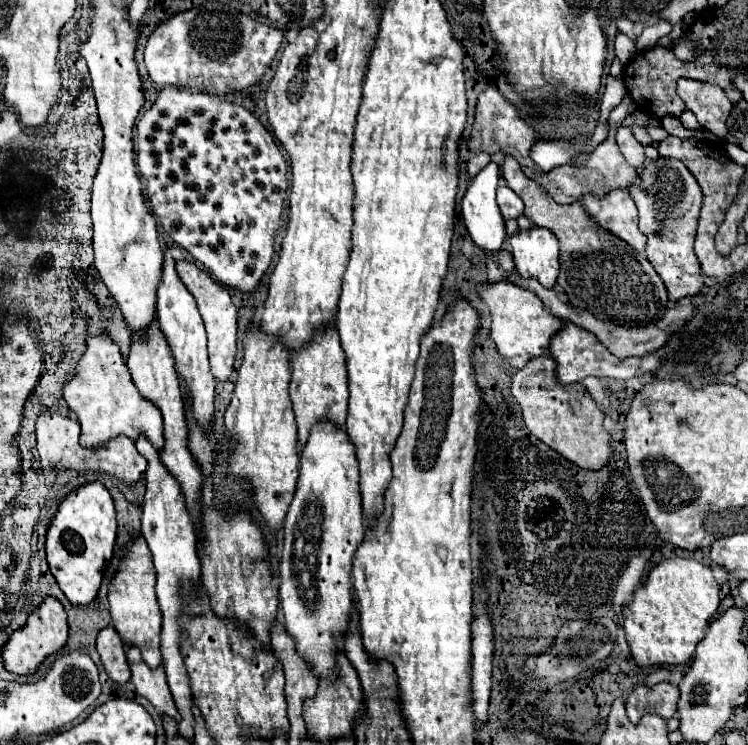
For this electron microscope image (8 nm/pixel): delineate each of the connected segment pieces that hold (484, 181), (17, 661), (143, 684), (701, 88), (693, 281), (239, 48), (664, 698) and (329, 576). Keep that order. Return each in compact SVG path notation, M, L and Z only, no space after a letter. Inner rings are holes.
M490 162L470 184L464 200L462 200L462 216L466 222L466 228L472 236L472 240L476 242L476 246L480 246L486 252L498 252L504 246L506 240L506 226L504 226L504 218L500 214L500 208L496 204L496 182L500 180L500 164L498 162Z
M48 596L44 598L44 602L28 616L26 624L18 630L14 630L10 634L10 638L6 640L4 648L2 648L2 660L4 660L4 668L12 674L18 674L18 676L26 676L26 674L32 674L36 672L36 668L40 666L40 662L48 656L48 654L54 654L56 650L60 650L68 640L68 622L66 622L66 612L64 612L64 606Z
M128 646L130 650L126 652L130 670L132 670L132 682L136 686L136 692L140 696L144 696L146 700L150 700L154 704L156 710L160 710L162 714L172 716L174 720L180 720L180 714L172 702L172 694L168 690L168 682L166 682L166 672L164 666L158 668L150 668L144 664L140 650L136 646Z
M682 78L678 82L678 96L706 130L716 134L720 140L726 138L726 118L732 110L732 102L720 86Z
M660 156L658 160L648 160L640 178L642 188L632 186L630 196L634 198L640 212L640 232L648 238L646 256L662 278L662 282L666 284L668 298L672 298L672 302L678 302L686 296L696 296L704 286L700 262L694 254L702 190L696 178L686 170L686 166L674 158Z
M204 4L170 16L148 38L144 62L156 86L180 84L198 92L224 96L236 88L256 84L276 56L284 34L268 24L260 24L246 14Z
M660 682L654 688L646 688L644 684L638 684L626 700L628 718L632 724L638 724L644 714L652 712L668 720L676 716L678 698L680 698L680 690L668 682Z
M332 420L316 422L310 430L308 442L302 446L300 454L300 476L294 492L294 500L288 508L286 522L284 522L284 550L282 550L282 562L280 562L280 608L284 612L284 626L296 640L296 650L306 658L308 664L314 666L320 680L332 680L336 676L336 650L338 642L344 636L344 630L348 628L348 618L352 610L352 558L356 548L362 542L364 536L364 514L362 514L362 496L360 496L360 470L358 470L358 458L356 458L356 446L350 442L350 436L346 434L346 428L336 428Z

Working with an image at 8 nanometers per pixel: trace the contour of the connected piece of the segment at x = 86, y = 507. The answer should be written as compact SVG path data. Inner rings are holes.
M88 482L72 490L58 506L46 532L46 562L58 586L74 606L90 604L100 588L106 560L116 544L114 500L102 482Z

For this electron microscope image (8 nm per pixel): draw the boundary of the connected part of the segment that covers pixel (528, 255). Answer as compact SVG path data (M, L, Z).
M530 228L510 236L510 244L516 272L522 278L536 278L544 288L554 288L560 272L556 236L544 228Z

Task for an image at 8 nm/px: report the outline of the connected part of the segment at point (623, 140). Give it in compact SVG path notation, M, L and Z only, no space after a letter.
M618 128L616 142L618 142L618 148L620 148L622 156L626 158L626 162L640 170L644 166L646 154L644 154L644 146L634 138L632 130L630 128Z

